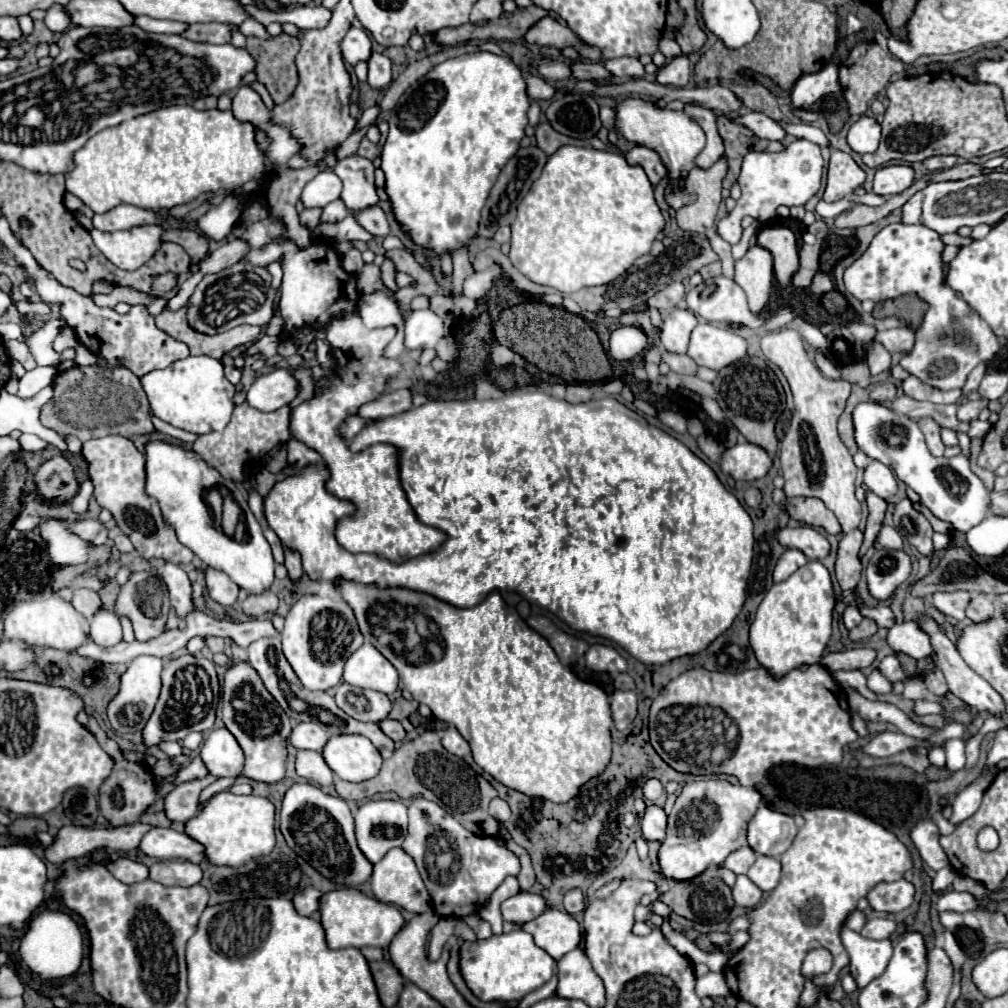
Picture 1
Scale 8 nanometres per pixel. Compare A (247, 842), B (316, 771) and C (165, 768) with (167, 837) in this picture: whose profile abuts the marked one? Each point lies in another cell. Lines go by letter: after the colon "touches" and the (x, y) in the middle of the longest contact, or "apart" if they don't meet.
A: touches (200, 844)
B: apart
C: apart

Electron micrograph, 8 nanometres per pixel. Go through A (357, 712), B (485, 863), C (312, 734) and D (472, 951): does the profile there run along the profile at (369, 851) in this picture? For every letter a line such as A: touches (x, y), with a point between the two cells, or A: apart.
A: apart
B: touches (408, 818)
C: apart
D: apart

